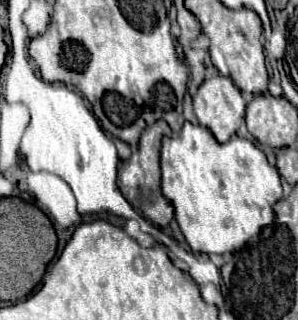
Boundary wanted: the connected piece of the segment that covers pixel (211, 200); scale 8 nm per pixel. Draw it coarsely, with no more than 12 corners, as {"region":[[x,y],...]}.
{"region":[[184,121],[162,195],[194,253],[274,221],[278,169],[252,141]]}

